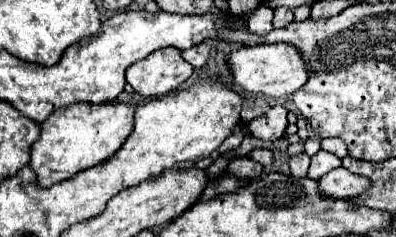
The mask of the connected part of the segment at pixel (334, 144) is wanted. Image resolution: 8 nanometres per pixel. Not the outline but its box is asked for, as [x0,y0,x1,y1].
[324,139,348,159]

